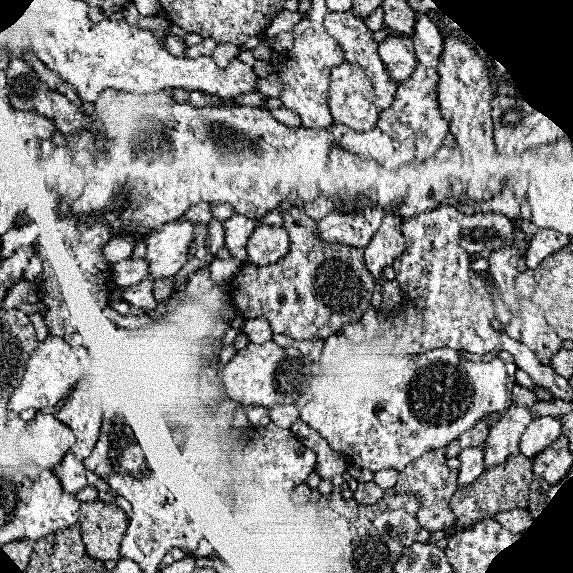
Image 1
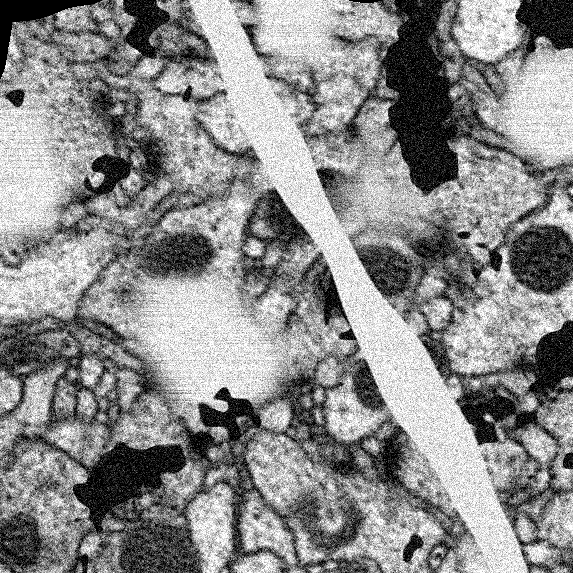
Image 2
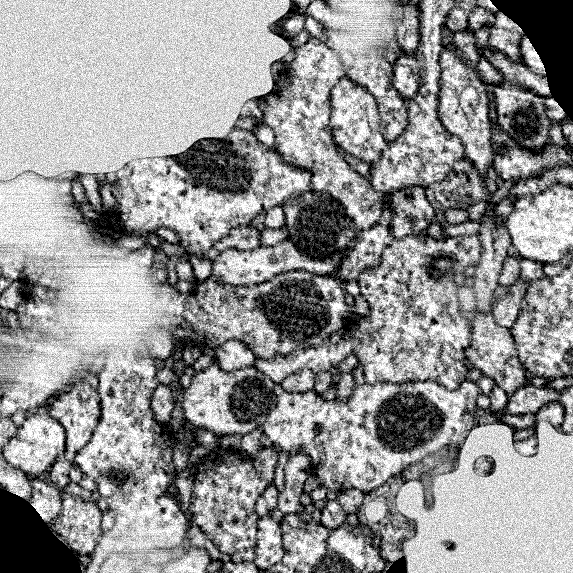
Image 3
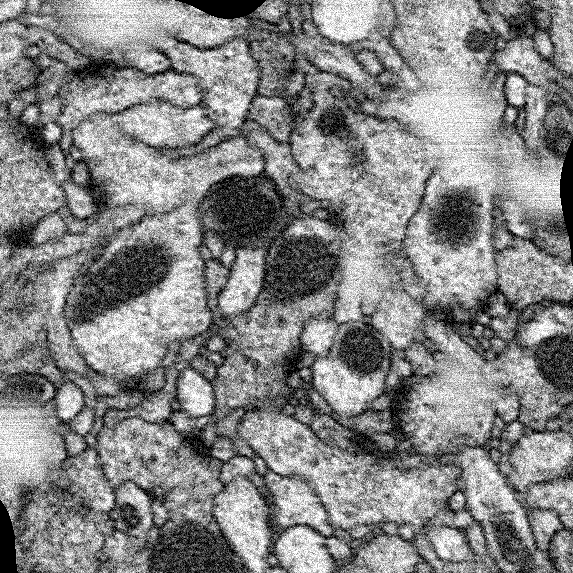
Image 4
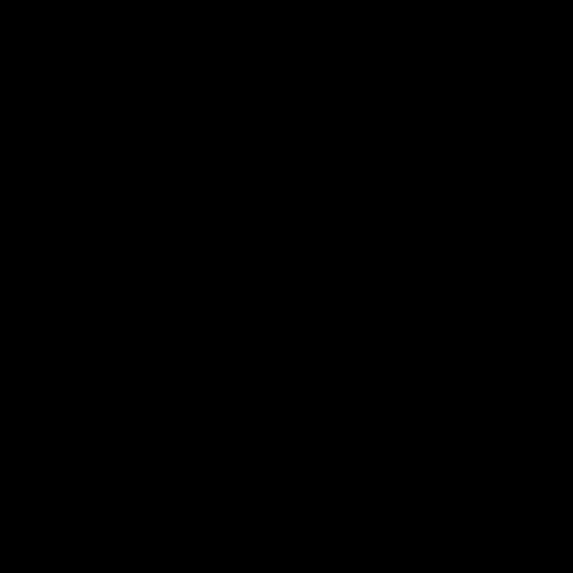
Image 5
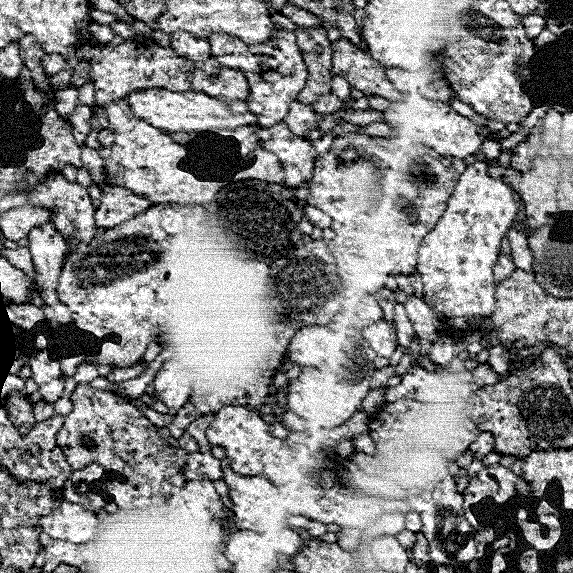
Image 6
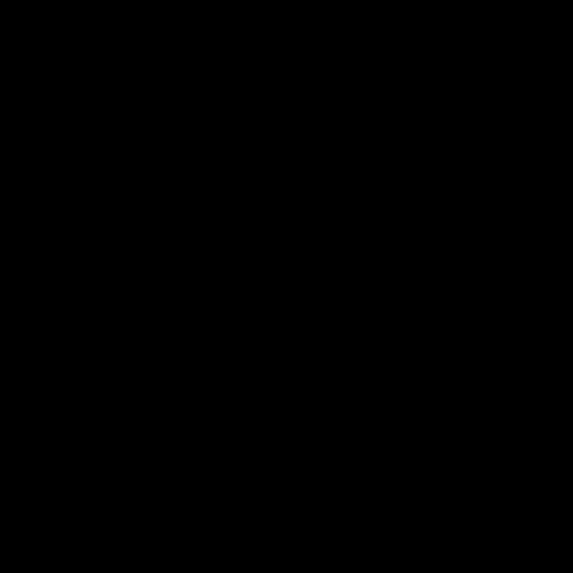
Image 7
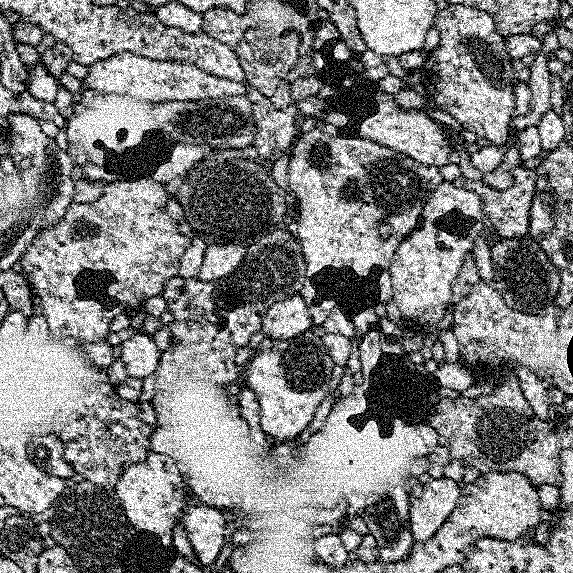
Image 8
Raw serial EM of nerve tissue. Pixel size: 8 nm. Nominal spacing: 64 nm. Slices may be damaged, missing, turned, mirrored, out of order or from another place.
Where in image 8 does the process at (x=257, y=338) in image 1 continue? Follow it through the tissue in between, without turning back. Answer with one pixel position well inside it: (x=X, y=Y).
(x=286, y=319)

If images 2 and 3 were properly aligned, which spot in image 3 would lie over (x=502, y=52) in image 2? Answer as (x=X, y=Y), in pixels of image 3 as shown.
(x=535, y=255)

